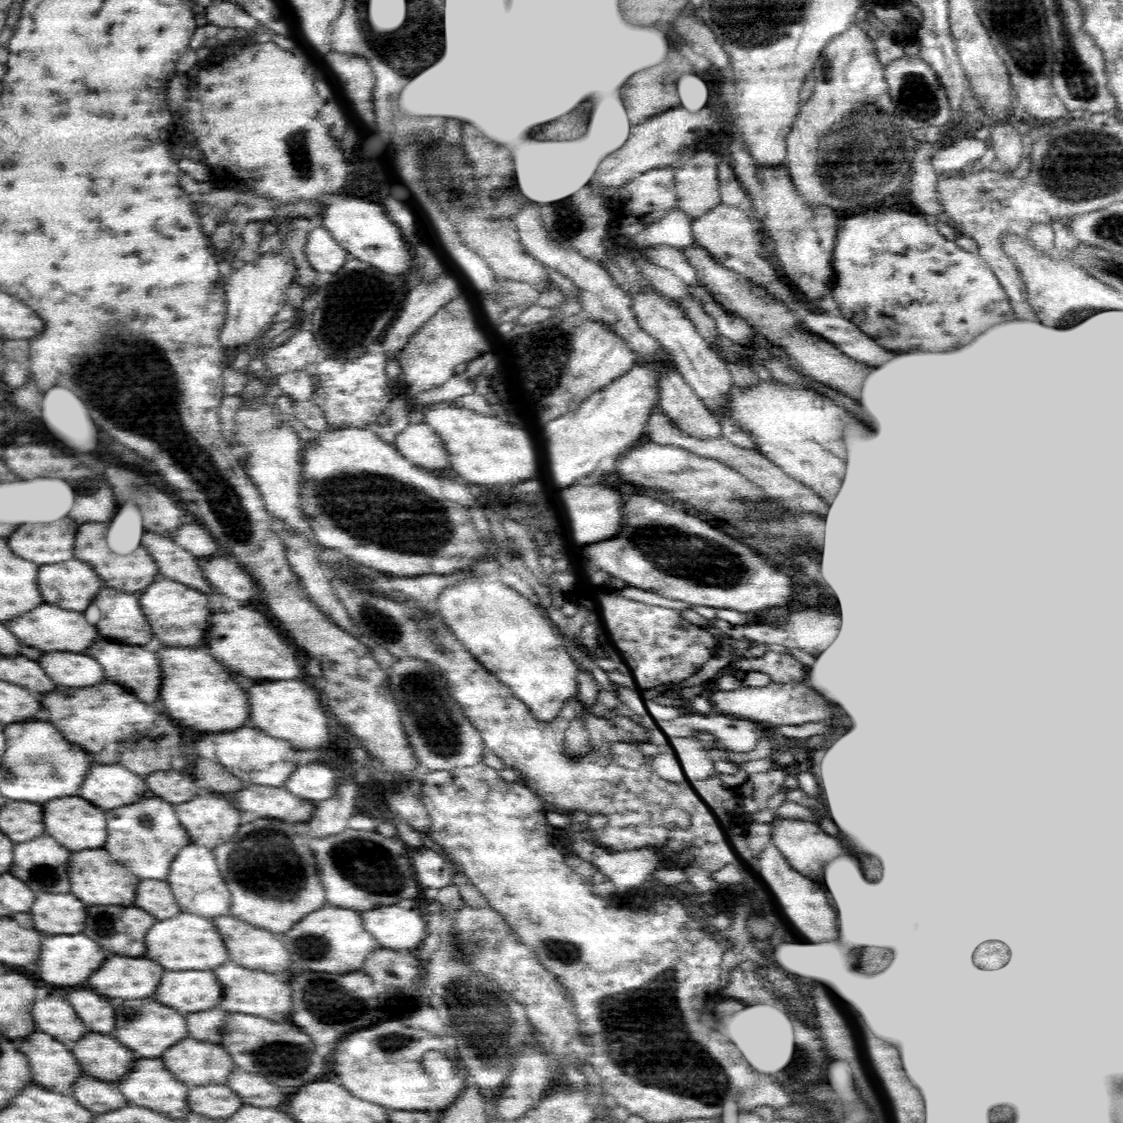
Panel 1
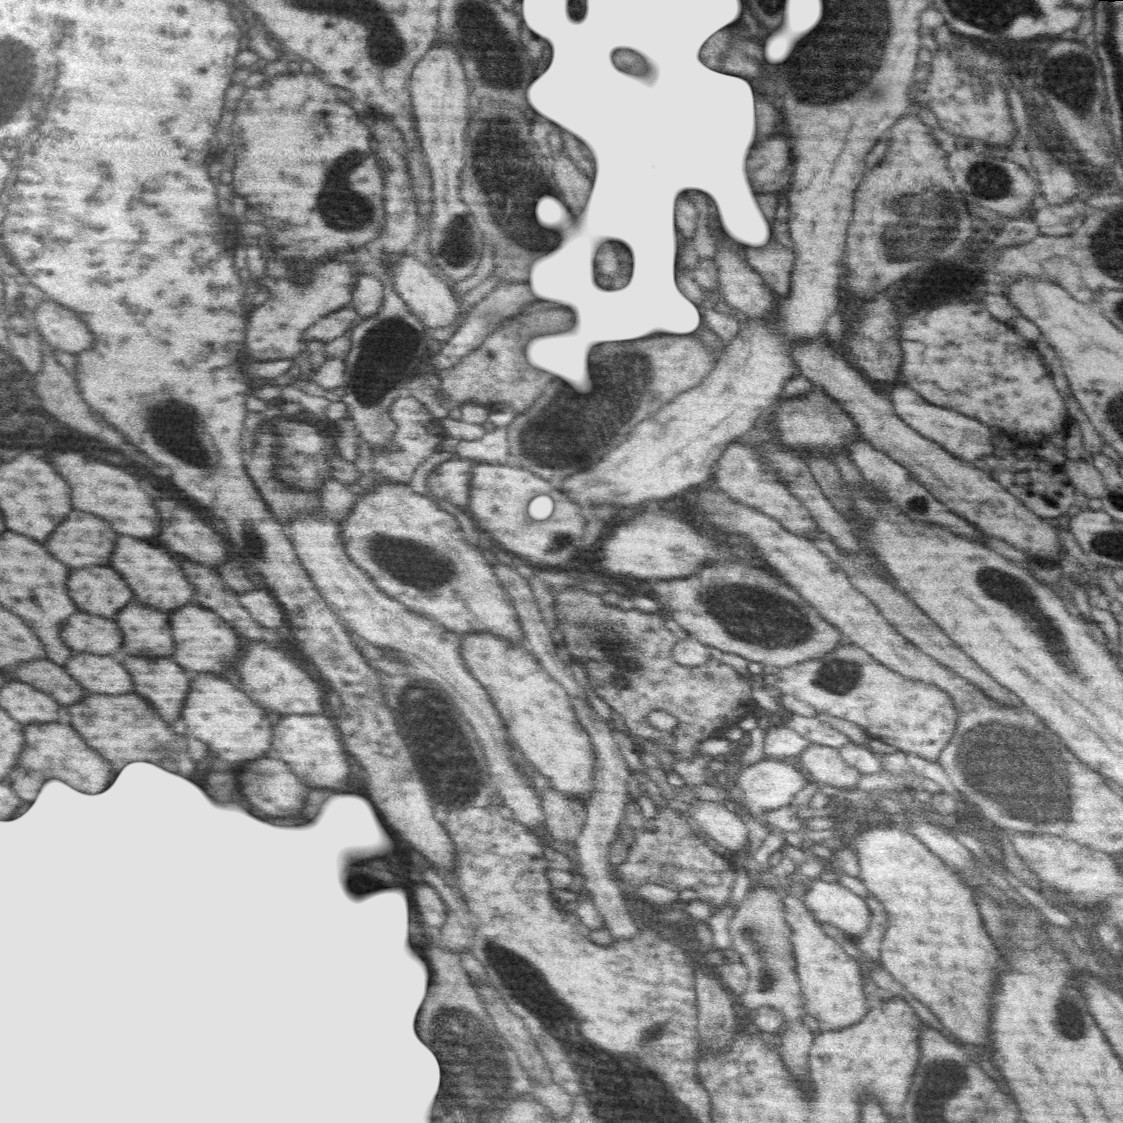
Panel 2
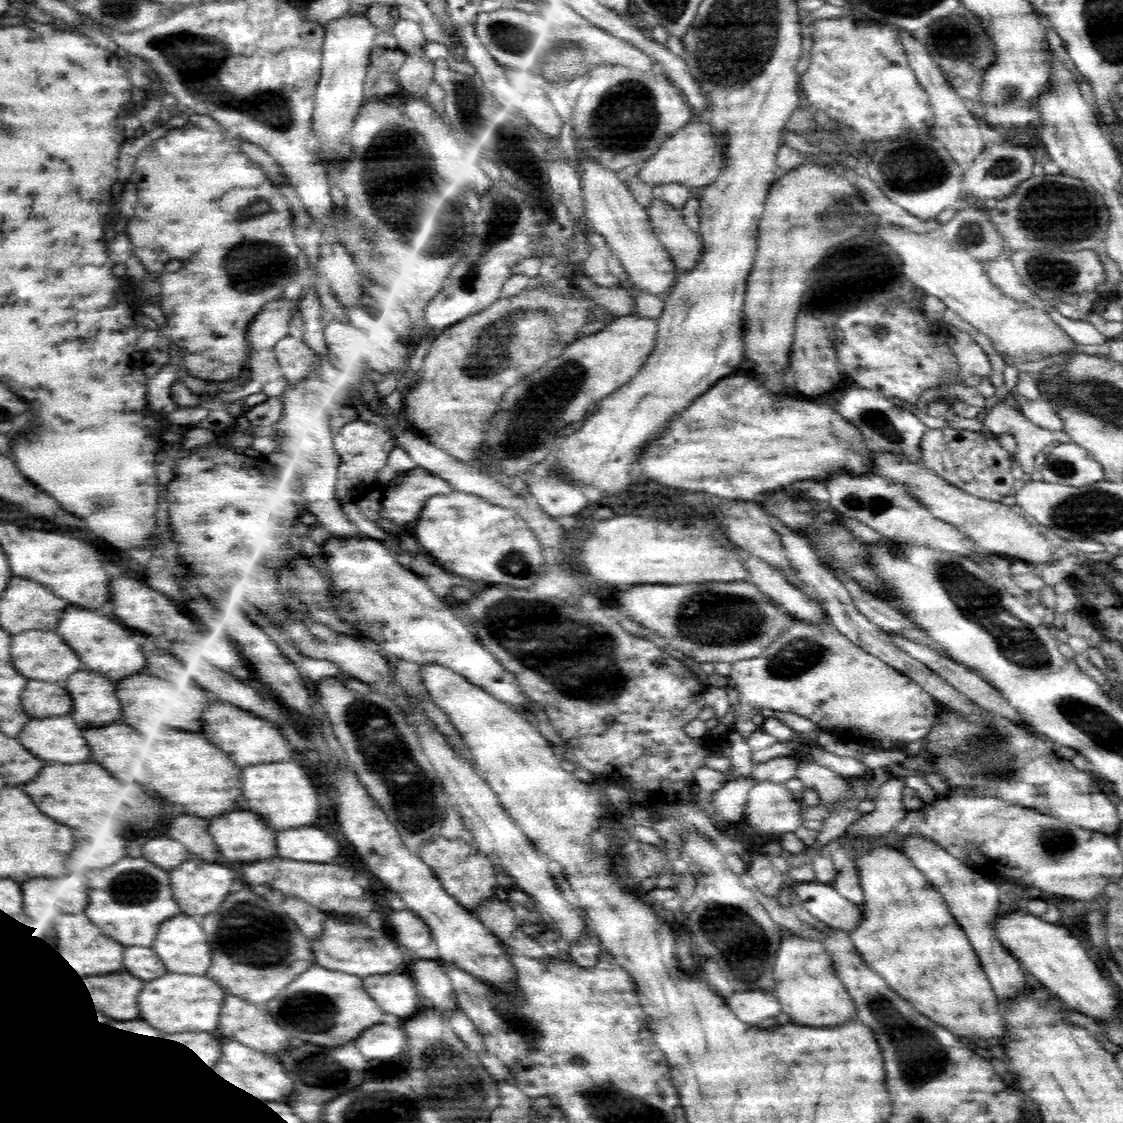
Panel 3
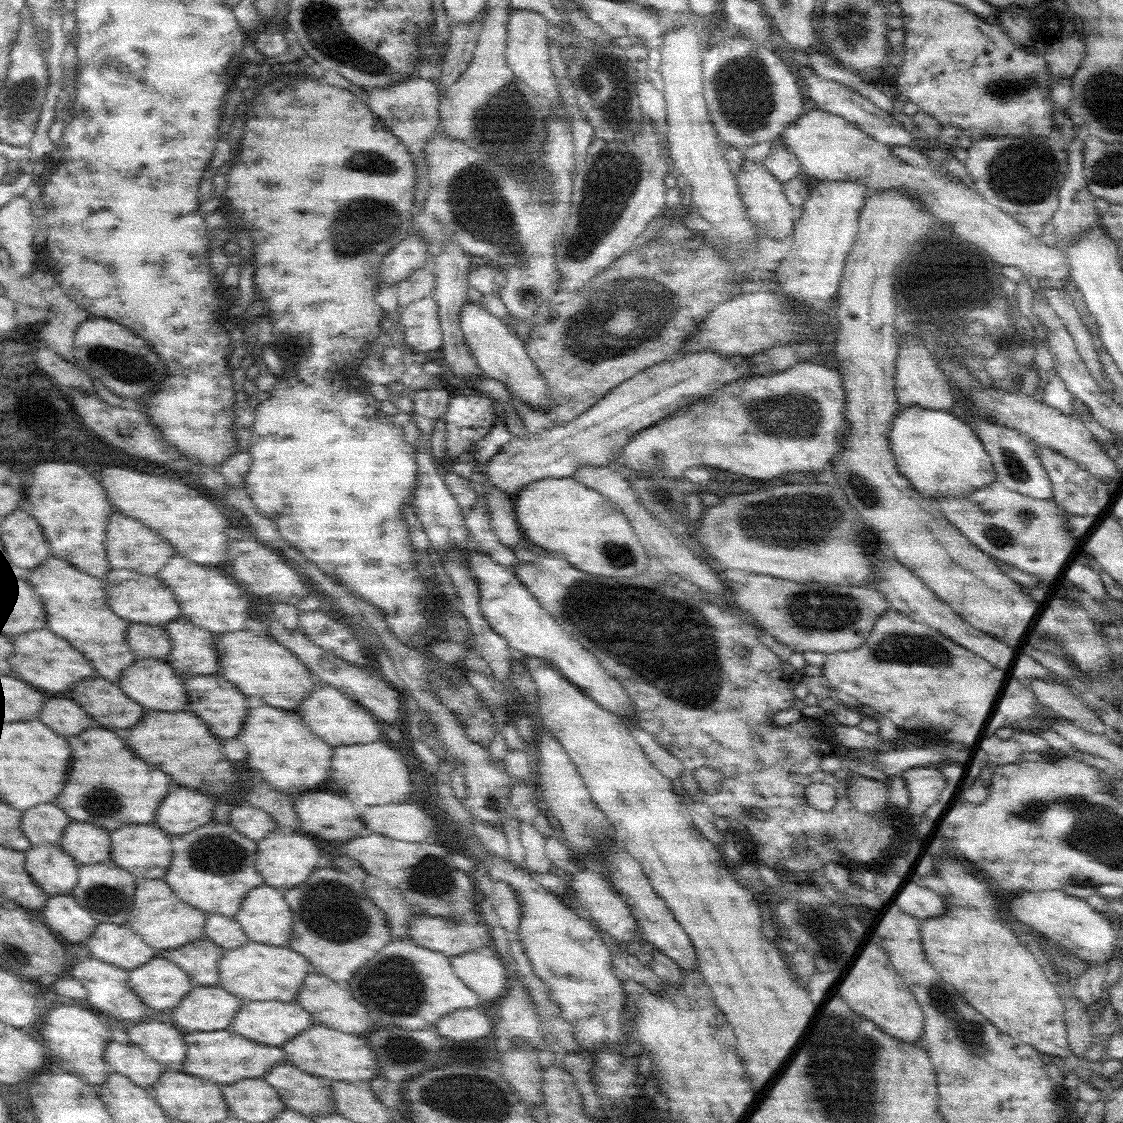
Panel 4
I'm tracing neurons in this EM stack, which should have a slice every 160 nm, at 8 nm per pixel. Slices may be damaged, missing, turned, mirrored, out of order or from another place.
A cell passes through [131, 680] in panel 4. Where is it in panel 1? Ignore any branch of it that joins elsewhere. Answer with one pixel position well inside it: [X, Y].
[69, 669]

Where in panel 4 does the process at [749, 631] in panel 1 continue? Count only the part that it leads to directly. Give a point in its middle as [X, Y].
[937, 692]

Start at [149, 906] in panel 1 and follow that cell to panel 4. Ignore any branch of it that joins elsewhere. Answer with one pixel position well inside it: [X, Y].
[224, 932]

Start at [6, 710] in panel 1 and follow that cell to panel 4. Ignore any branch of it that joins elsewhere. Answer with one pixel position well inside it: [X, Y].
[64, 714]

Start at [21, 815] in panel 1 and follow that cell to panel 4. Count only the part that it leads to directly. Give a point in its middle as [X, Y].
[89, 844]

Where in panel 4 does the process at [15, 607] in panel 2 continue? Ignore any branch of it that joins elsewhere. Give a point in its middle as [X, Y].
[77, 608]

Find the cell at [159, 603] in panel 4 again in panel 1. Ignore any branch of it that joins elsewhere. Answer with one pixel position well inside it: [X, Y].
[72, 584]

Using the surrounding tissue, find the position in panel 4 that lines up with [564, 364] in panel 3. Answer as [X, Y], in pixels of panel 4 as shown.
[661, 351]

